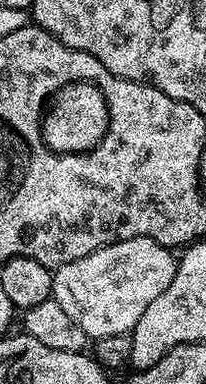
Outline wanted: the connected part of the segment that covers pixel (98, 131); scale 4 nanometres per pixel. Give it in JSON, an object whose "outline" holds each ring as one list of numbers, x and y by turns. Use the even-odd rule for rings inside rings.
{"outline":[[69,82,52,95,41,120,41,139,54,154,83,154,98,146,109,131,109,103,96,84]]}

